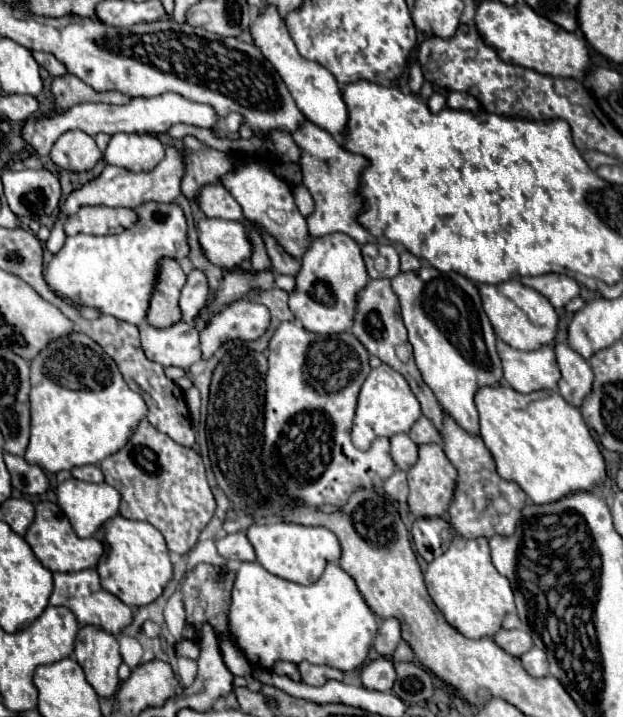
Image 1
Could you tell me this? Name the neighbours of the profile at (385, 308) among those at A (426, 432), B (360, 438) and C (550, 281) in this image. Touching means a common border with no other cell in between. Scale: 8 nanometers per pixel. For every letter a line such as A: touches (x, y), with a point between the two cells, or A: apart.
A: touches (431, 424)
B: touches (408, 384)
C: apart

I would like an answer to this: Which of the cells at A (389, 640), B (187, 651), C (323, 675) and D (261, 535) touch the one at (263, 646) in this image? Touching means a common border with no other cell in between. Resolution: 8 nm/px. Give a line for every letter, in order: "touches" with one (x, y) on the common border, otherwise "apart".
A: touches (375, 634)
B: apart
C: touches (323, 664)
D: touches (292, 580)

